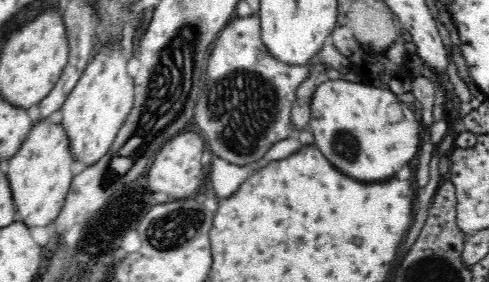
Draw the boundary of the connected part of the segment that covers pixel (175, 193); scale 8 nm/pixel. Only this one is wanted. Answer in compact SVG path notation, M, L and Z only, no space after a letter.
M188 132L172 138L168 144L162 146L158 156L154 158L154 164L148 170L148 184L152 192L166 192L170 198L190 198L194 196L204 180L202 172L202 152L204 152L204 142L198 134Z

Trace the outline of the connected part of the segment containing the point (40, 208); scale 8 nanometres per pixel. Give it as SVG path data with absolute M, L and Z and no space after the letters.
M41 118L30 129L19 152L8 158L8 180L14 194L17 219L30 226L48 226L62 211L74 176L70 170L74 155L61 123Z

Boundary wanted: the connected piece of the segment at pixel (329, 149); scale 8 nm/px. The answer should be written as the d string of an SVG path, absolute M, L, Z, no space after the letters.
M350 75L345 79L329 79L316 86L311 100L311 121L309 122L316 146L324 156L344 174L362 182L380 182L392 178L402 164L410 162L420 148L425 133L423 125L414 117L414 108L398 100L390 89L371 87Z

